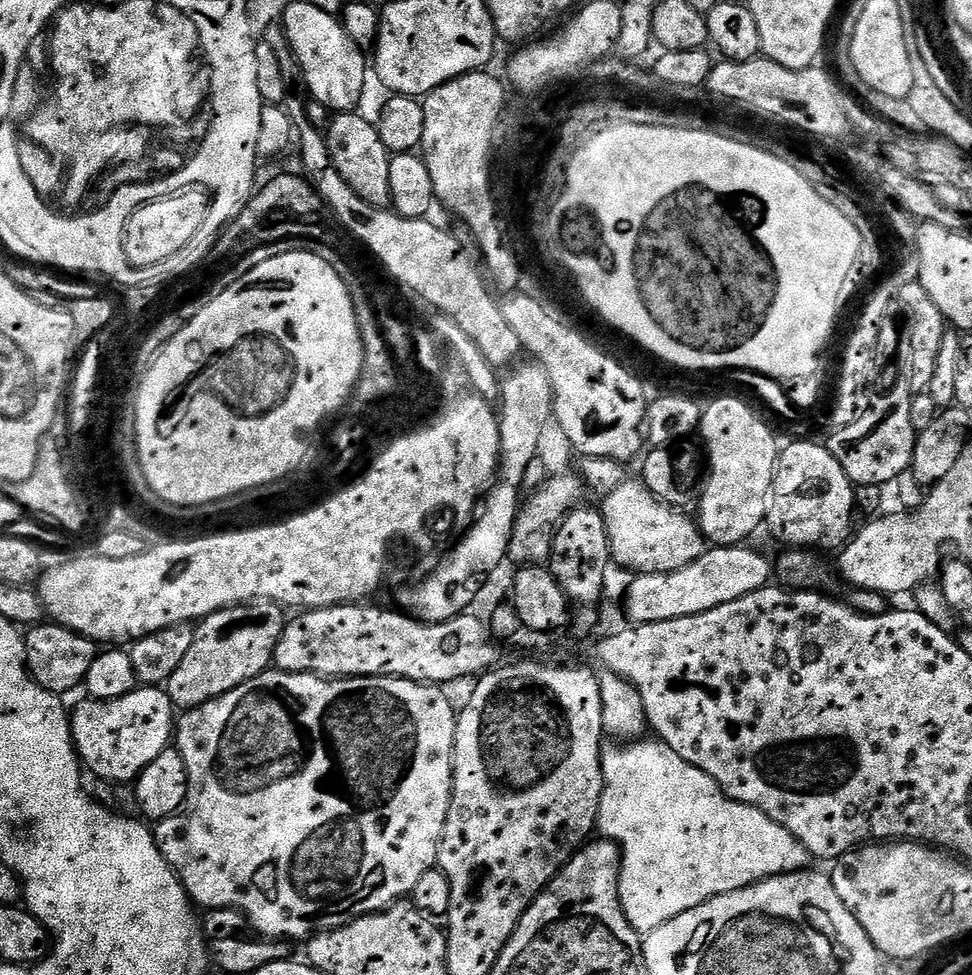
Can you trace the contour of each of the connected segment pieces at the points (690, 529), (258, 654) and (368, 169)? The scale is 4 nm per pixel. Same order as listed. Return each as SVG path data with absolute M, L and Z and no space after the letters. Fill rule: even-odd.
M625 479L609 496L603 497L602 511L606 522L606 534L610 542L612 559L618 565L629 568L629 573L673 572L682 570L698 559L706 550L706 541L700 535L697 521L659 500L644 485L643 479Z
M267 602L239 604L237 608L224 608L220 612L205 616L196 628L194 646L190 646L186 658L182 658L178 670L174 670L174 674L168 679L166 691L173 705L180 710L200 708L206 702L217 700L222 694L242 686L247 680L269 671L272 655L278 646L278 638L284 632L285 623L285 609L281 605Z
M355 111L341 112L331 117L326 129L326 139L330 158L334 162L338 174L342 174L342 178L346 178L350 190L354 190L354 194L358 194L358 198L370 202L370 206L381 210L387 209L392 202L390 194L392 156L382 142L379 127L373 122L364 122L362 118L356 116Z

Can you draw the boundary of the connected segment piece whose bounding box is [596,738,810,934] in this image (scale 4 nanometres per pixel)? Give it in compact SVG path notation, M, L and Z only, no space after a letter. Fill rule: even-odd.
M640 738L635 742L625 743L624 748L605 747L602 752L604 762L604 789L600 799L600 809L596 819L596 828L599 835L605 840L611 840L612 843L620 845L622 859L620 861L620 905L634 930L641 934L647 934L658 930L666 922L678 918L678 914L686 914L686 910L694 910L694 906L702 906L710 902L710 898L718 898L722 894L730 894L734 890L742 890L751 884L757 884L763 880L769 880L771 876L781 876L787 872L799 872L807 869L810 863L810 857L806 846L790 830L786 830L783 824L774 822L762 810L755 806L746 806L737 800L731 800L726 793L698 766L690 766L686 758L678 758L670 746L666 746L664 741L659 738Z

